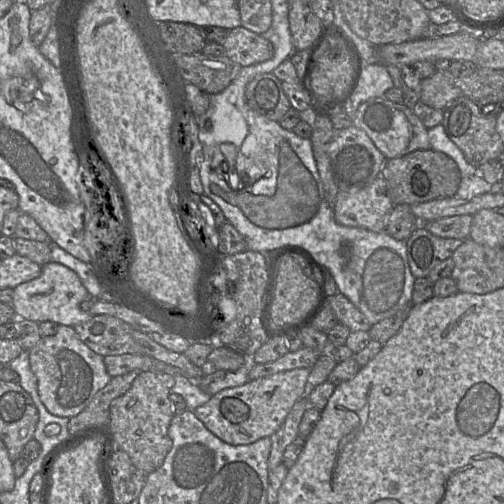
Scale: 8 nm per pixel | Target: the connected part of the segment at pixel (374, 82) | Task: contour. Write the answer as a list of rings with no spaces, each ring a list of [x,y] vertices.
[[[366,62],[358,85],[345,106],[347,114],[353,115],[358,107],[369,99],[384,97],[386,91],[392,87],[394,84],[385,64]]]

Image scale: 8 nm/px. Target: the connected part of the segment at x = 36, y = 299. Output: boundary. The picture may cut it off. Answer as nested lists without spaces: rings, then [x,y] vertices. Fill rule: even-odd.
[[[50,261],[42,266],[40,276],[19,284],[13,289],[12,308],[18,319],[37,323],[49,321],[57,325],[74,327],[90,320],[89,302],[94,299],[82,284],[79,276],[68,267]]]

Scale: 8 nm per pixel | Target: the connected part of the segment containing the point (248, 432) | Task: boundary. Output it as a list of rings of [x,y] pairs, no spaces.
[[[303,367],[281,371],[223,389],[193,413],[210,432],[231,445],[247,445],[263,437],[270,437],[279,429],[294,404],[306,397],[310,369]]]

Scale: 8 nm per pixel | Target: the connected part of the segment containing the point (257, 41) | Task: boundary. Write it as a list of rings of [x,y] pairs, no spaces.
[[[242,26],[229,30],[223,46],[225,56],[241,67],[265,62],[274,56],[274,47],[269,40]]]

